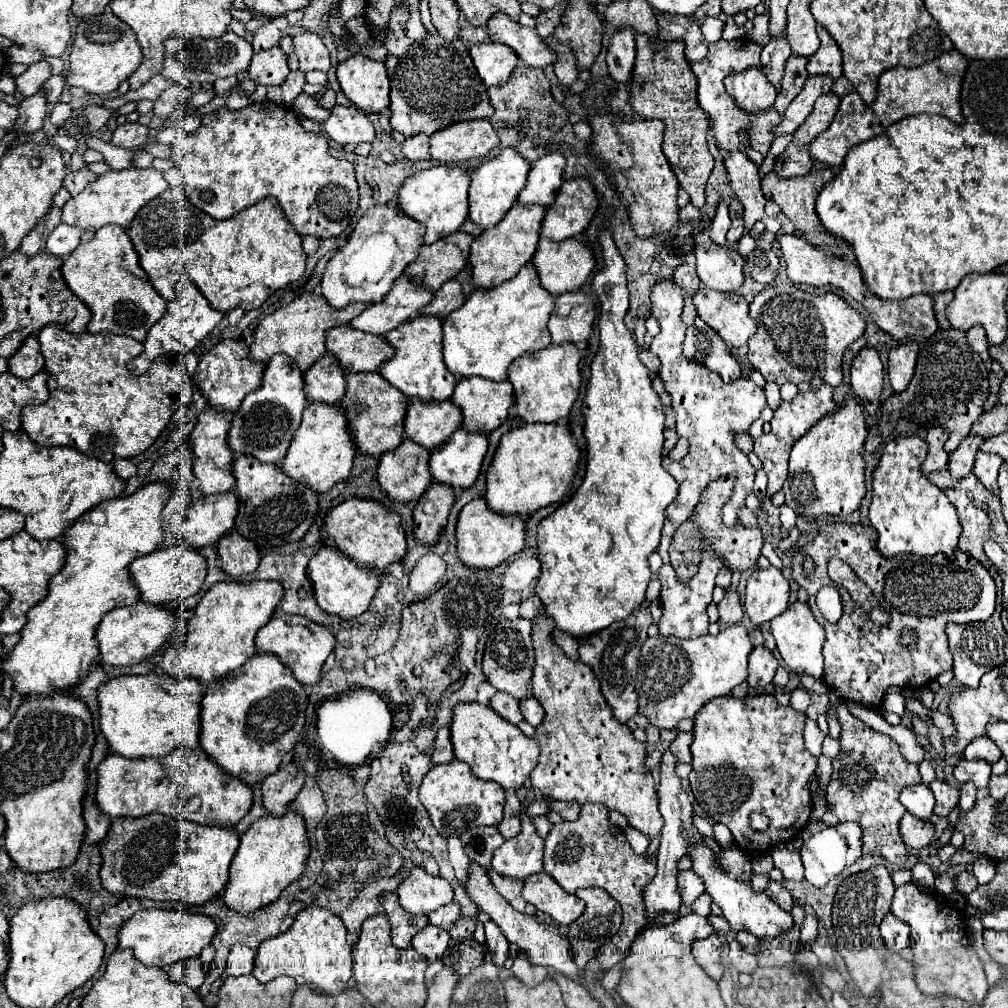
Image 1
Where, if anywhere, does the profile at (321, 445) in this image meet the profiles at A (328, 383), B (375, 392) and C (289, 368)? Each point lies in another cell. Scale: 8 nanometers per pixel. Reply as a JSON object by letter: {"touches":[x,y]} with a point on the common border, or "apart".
{"A":{"touches":[324,402]},"B":{"touches":[349,427]},"C":{"touches":[294,432]}}

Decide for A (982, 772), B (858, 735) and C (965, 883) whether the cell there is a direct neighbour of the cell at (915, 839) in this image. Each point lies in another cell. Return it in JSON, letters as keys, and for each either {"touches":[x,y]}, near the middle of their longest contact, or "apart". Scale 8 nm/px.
{"A":"apart","B":{"touches":[900,834]},"C":"apart"}

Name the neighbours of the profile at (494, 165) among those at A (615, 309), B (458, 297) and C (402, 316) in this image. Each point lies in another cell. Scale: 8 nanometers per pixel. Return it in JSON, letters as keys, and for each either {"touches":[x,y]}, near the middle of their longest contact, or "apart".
{"A":"apart","B":"apart","C":"apart"}

